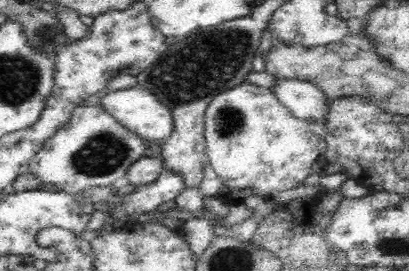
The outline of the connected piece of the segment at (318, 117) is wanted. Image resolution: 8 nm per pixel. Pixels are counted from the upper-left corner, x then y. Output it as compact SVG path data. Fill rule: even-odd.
M280 78L272 91L276 92L280 103L284 103L295 118L326 126L329 98L318 86L310 82Z

